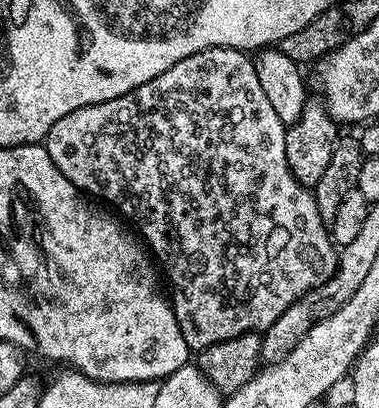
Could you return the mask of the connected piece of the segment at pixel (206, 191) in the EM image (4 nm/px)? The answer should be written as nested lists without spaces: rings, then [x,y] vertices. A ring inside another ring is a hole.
[[[209,47],[171,65],[171,69],[159,73],[159,77],[139,85],[125,95],[115,97],[106,103],[80,107],[67,113],[67,117],[59,117],[59,121],[55,121],[55,125],[51,125],[51,129],[45,135],[43,145],[51,161],[55,161],[61,175],[67,177],[71,185],[78,187],[86,196],[98,195],[99,198],[114,203],[126,215],[124,216],[126,220],[133,219],[132,226],[139,232],[140,238],[163,268],[164,278],[166,275],[173,282],[171,302],[175,321],[179,321],[179,329],[183,333],[183,341],[187,341],[190,352],[200,353],[211,345],[239,338],[249,331],[264,333],[275,321],[279,321],[279,317],[283,317],[287,309],[291,309],[295,301],[299,301],[299,297],[303,297],[309,291],[317,291],[325,285],[338,268],[338,252],[335,250],[326,223],[321,219],[314,192],[298,183],[287,165],[286,130],[286,124],[281,123],[275,109],[271,109],[271,101],[267,101],[267,93],[263,93],[259,85],[254,60],[236,47]]]

